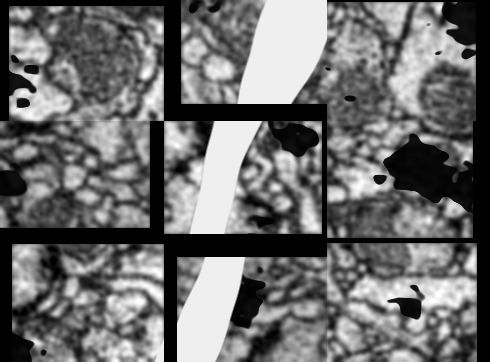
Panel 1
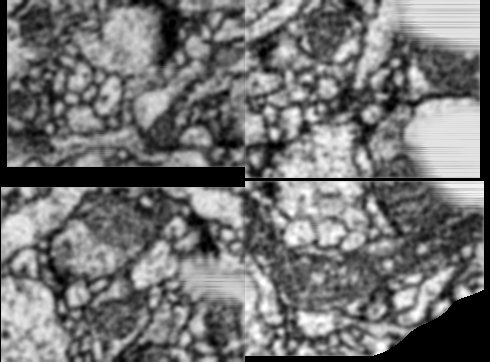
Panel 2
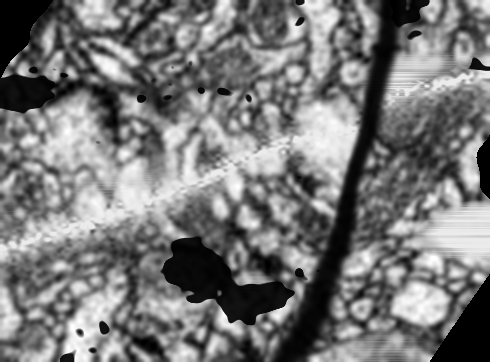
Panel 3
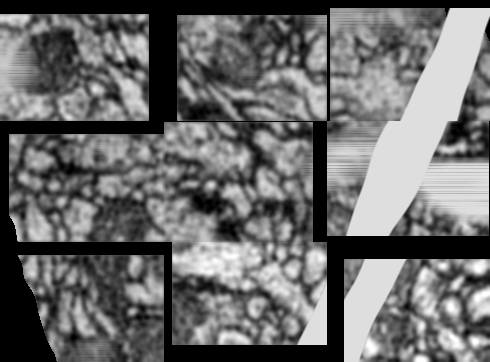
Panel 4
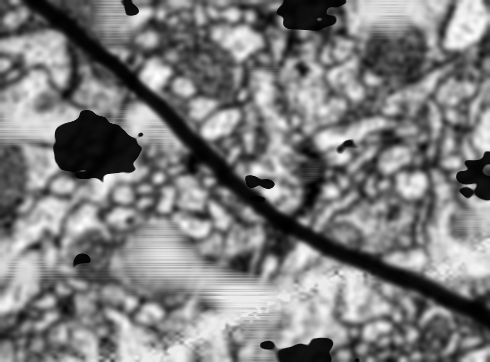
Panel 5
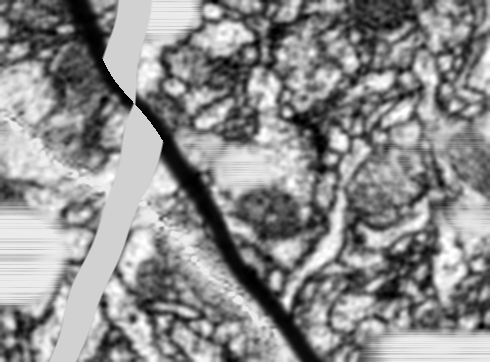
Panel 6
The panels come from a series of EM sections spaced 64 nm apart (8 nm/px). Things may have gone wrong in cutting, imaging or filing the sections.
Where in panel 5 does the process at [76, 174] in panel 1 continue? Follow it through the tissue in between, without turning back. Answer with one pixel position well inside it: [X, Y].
[124, 196]

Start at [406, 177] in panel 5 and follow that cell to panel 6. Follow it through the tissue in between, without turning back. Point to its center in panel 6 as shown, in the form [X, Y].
[407, 137]

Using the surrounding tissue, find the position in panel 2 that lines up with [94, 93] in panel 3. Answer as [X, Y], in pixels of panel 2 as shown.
[161, 13]

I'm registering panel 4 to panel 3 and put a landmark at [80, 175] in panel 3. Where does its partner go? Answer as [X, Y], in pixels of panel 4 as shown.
[354, 68]

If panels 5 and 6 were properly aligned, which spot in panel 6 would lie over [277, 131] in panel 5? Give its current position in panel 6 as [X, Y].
[268, 111]

